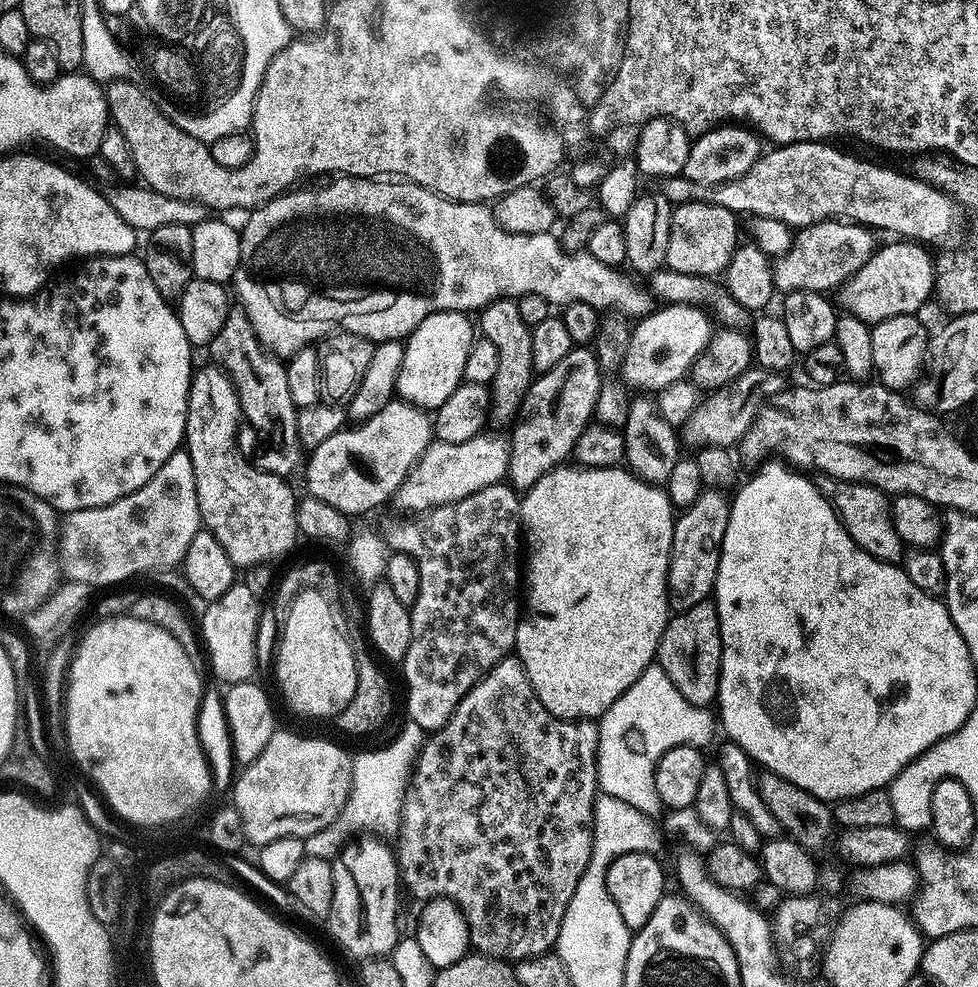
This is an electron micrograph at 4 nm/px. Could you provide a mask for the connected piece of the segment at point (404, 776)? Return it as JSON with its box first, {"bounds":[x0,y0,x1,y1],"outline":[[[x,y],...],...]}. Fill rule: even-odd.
{"bounds":[339,736,418,832],"outline":[[[400,736],[389,748],[381,752],[364,752],[352,762],[352,792],[344,804],[339,823],[353,824],[360,830],[384,832],[397,823],[404,794],[410,783],[410,765],[418,755],[418,740],[412,736]]]}

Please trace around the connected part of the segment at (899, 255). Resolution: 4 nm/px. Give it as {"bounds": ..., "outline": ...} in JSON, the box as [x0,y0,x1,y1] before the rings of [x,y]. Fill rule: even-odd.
{"bounds":[842,242,937,326],"outline":[[[916,242],[894,243],[898,244],[888,244],[885,248],[877,247],[869,261],[849,277],[842,288],[844,302],[848,306],[847,311],[869,326],[878,324],[886,318],[919,313],[919,308],[927,302],[928,296],[930,300],[934,292],[937,273],[932,272],[932,260],[927,252],[929,249]]]}

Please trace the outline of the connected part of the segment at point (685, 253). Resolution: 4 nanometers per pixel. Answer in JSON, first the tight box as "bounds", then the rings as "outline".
{"bounds":[664,198,738,278],"outline":[[[693,198],[687,203],[677,203],[671,209],[668,221],[669,245],[666,246],[664,263],[674,271],[682,274],[690,274],[709,278],[723,273],[732,260],[732,251],[736,248],[738,237],[736,237],[737,213],[726,210],[726,206],[718,206],[707,199]]]}

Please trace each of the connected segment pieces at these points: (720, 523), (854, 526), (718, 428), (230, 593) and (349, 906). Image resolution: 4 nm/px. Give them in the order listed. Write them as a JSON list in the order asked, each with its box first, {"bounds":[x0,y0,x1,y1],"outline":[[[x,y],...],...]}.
[{"bounds":[668,487,732,612],"outline":[[[705,487],[697,499],[675,517],[676,525],[672,535],[672,553],[668,567],[668,602],[676,612],[690,610],[690,606],[698,606],[698,602],[707,600],[713,595],[720,561],[720,547],[724,541],[732,509],[729,493],[726,494],[722,491],[724,490],[719,487]]]},{"bounds":[819,475,906,565],"outline":[[[821,475],[819,479],[820,491],[832,503],[836,516],[843,522],[844,529],[850,534],[850,538],[854,538],[856,545],[882,562],[899,565],[904,559],[906,545],[900,539],[898,530],[894,530],[889,497],[872,484],[855,480],[833,480],[825,475]]]},{"bounds":[682,366,785,448],"outline":[[[753,366],[734,382],[722,386],[716,392],[707,393],[694,410],[694,414],[690,414],[690,418],[682,426],[683,439],[687,443],[689,440],[690,443],[696,444],[695,446],[716,445],[728,448],[739,445],[761,408],[771,401],[768,399],[772,395],[773,399],[785,387],[783,378],[779,371]]]},{"bounds":[202,582,261,685],"outline":[[[237,582],[222,594],[222,598],[211,601],[204,612],[204,632],[202,628],[202,644],[206,649],[207,659],[212,660],[212,672],[220,680],[225,680],[225,685],[243,684],[251,681],[256,672],[256,631],[260,628],[261,601],[254,594],[250,594],[250,586]]]},{"bounds":[326,834,402,962],"outline":[[[364,834],[357,844],[347,844],[345,843],[343,847],[341,847],[340,851],[336,853],[334,859],[331,861],[332,872],[333,872],[333,906],[329,912],[329,916],[326,919],[326,926],[328,926],[329,930],[332,931],[332,936],[337,940],[338,943],[341,944],[342,947],[345,948],[346,951],[349,952],[352,956],[357,956],[357,961],[363,962],[369,958],[384,958],[391,953],[392,949],[395,947],[398,940],[400,940],[402,936],[402,932],[396,929],[396,903],[400,900],[400,892],[402,896],[402,881],[400,878],[400,870],[398,867],[398,861],[394,855],[393,849],[390,847],[387,848],[386,845],[383,844],[380,839],[372,834]]]}]

